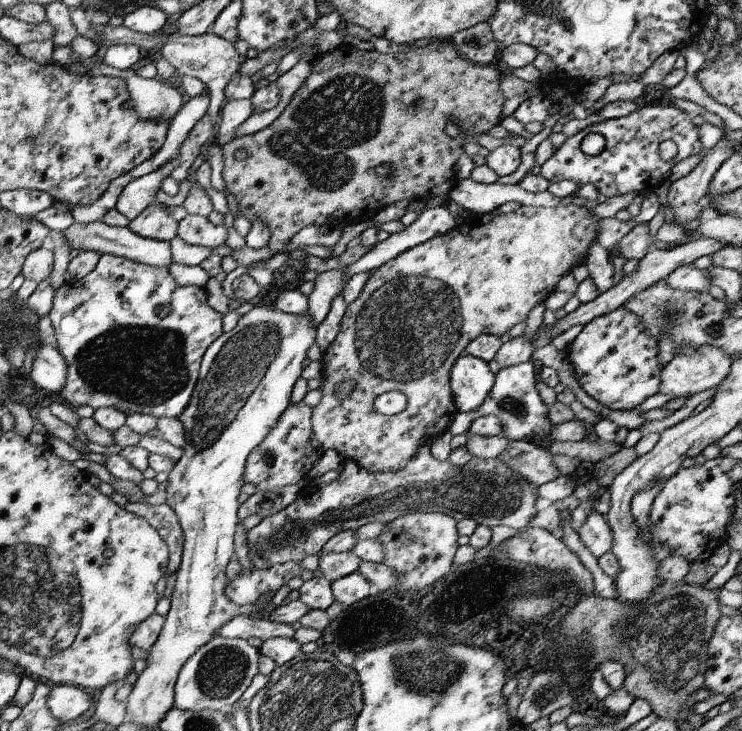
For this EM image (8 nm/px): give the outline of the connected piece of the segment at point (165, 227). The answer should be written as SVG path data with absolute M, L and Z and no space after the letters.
M158 202L152 203L134 220L129 221L127 227L137 235L149 239L170 241L177 235L179 221L168 212L166 205Z

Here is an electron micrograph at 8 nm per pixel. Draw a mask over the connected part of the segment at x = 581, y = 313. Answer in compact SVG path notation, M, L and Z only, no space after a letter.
M701 238L695 241L688 241L680 245L671 246L669 249L657 249L653 252L646 253L638 261L636 268L631 273L625 273L622 280L620 280L618 284L610 288L610 290L600 293L598 295L598 298L595 298L592 302L581 304L578 309L574 310L571 313L568 313L562 319L558 319L552 328L546 328L542 324L542 327L537 330L537 333L533 338L533 346L536 349L539 349L540 347L550 345L552 339L557 334L570 328L570 326L574 326L576 324L580 324L580 326L582 326L582 324L588 324L588 322L590 322L593 318L608 314L609 312L616 310L618 307L622 307L628 299L631 299L639 292L650 288L658 281L665 279L669 274L672 274L672 272L674 272L679 266L694 263L694 261L698 260L700 256L708 256L708 254L711 255L713 252L720 250L724 246L726 245L724 245L720 241Z

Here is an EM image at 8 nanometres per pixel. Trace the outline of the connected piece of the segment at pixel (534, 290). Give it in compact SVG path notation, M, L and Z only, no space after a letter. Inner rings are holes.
M570 204L569 206L552 207L533 207L522 205L515 212L495 214L494 211L477 215L471 214L468 218L458 223L452 230L446 234L431 238L426 242L420 243L415 247L401 252L396 258L385 262L381 267L374 269L372 275L368 278L358 298L346 307L346 312L340 323L340 332L336 335L334 342L327 348L322 356L323 365L321 392L322 398L317 406L312 409L312 426L314 438L321 444L323 450L332 449L338 451L344 460L356 461L360 467L371 471L400 470L416 454L418 446L424 442L434 440L450 428L455 414L458 412L454 404L451 386L450 371L457 358L465 353L465 348L474 339L480 335L494 335L501 337L516 324L527 320L529 312L538 303L546 300L547 296L554 291L556 283L561 276L568 270L578 265L584 265L584 258L587 257L587 250L596 239L597 226L599 220L591 216L588 207L577 207ZM350 379L355 382L352 392L345 397L337 395L337 386L345 380ZM400 390L406 395L408 406L403 412L395 415L384 415L374 410L374 400L384 394Z

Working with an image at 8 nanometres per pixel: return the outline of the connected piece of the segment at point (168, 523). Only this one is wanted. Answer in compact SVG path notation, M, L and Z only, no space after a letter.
M128 502L123 506L124 509L130 510L132 514L146 519L154 526L161 537L170 547L170 562L167 570L167 578L177 572L183 555L183 544L185 542L183 530L179 524L179 518L176 513L164 503L161 505L150 505L145 502L132 503Z

